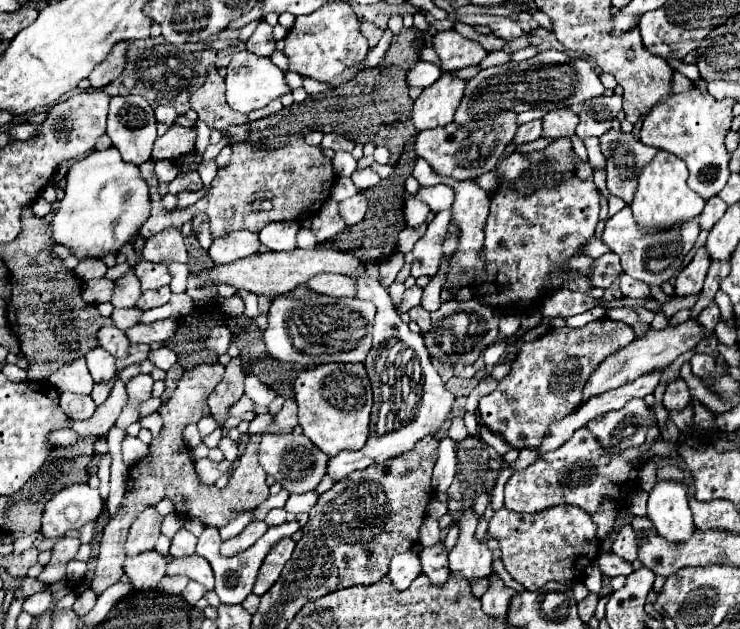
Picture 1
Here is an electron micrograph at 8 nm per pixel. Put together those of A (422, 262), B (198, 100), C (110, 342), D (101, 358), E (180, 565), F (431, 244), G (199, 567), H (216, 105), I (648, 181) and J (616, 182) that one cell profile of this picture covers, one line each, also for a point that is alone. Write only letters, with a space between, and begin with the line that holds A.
A F
B H
C
D
E G
I
J

